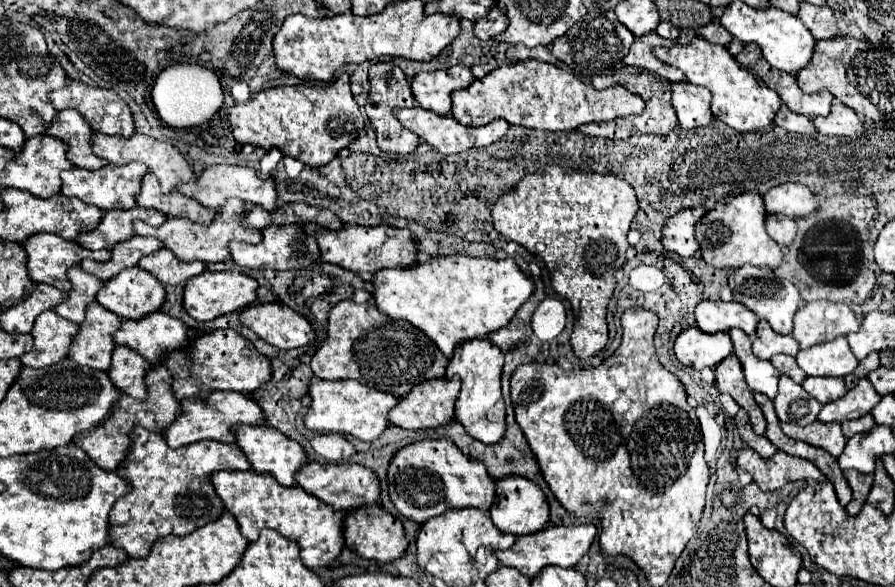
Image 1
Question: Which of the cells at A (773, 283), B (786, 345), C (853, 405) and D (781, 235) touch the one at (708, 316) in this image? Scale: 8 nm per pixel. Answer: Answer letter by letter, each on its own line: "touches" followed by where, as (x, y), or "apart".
A: touches (747, 307)
B: touches (756, 328)
C: apart
D: apart

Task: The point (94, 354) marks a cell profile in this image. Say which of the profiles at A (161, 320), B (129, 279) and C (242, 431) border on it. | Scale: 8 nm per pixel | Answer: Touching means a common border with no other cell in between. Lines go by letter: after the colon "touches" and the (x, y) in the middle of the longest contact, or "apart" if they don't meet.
A: touches (116, 331)
B: touches (108, 309)
C: apart

